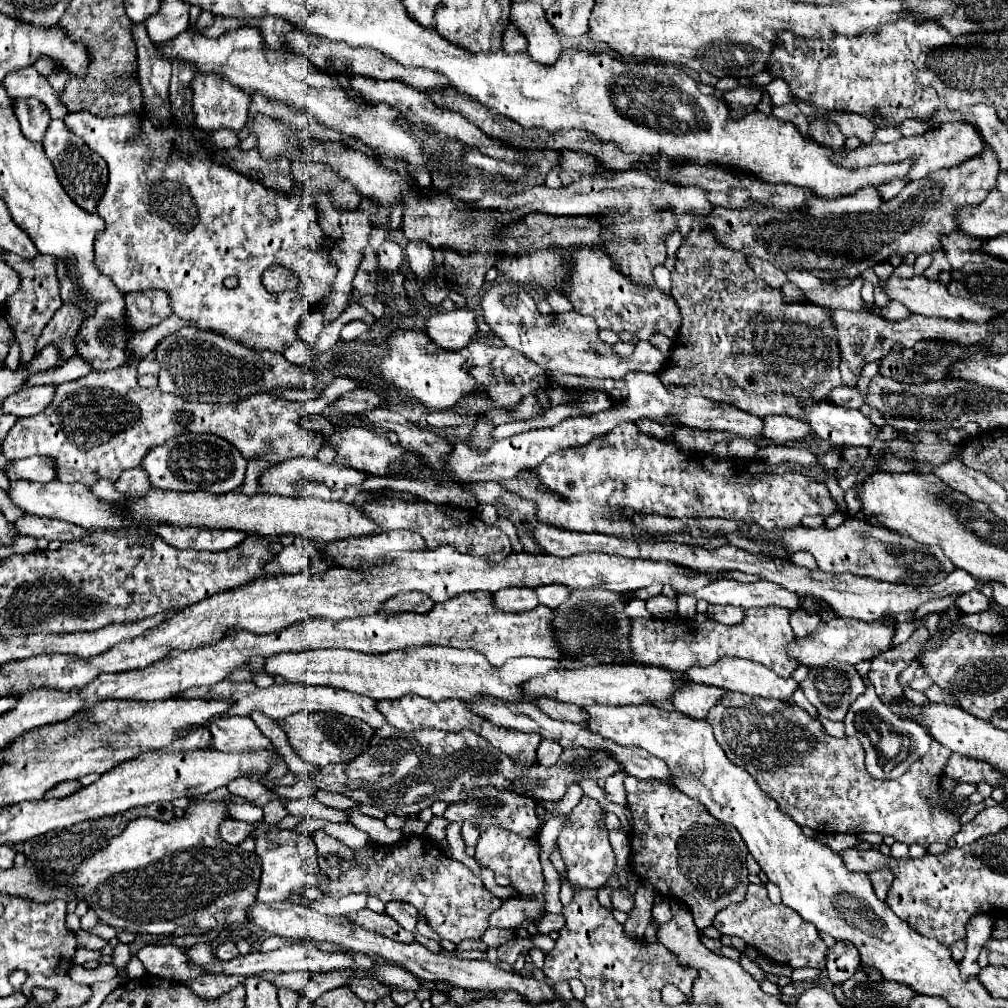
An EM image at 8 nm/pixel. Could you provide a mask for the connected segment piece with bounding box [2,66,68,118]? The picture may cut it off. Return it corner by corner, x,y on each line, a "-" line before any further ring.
34,66
12,72
10,76
6,76
2,80
2,86
6,88
6,92
12,100
14,98
36,98
36,100
44,102
48,106
52,118
62,118
68,112
68,108
58,100
58,94
52,90
48,80
42,74
38,74

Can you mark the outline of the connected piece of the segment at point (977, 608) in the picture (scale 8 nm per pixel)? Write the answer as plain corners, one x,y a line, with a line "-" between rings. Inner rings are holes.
980,590
966,592
956,600
956,608
962,608
962,612
966,612
966,614
986,612
986,610
990,610
990,604
992,604
992,600
986,598

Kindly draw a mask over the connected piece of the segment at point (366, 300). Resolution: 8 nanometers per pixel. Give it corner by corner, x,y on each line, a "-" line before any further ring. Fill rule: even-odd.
362,296
360,304
362,304
362,306
364,306
376,320
382,318
382,302
380,302
380,300
374,300
372,296

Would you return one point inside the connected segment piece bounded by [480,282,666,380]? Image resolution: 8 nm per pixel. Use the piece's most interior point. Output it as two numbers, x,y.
568,343

